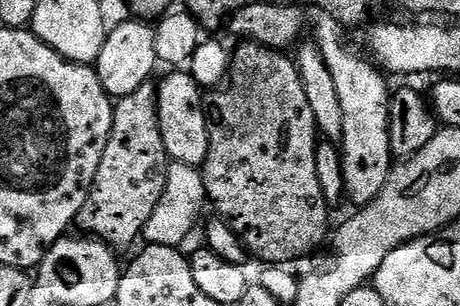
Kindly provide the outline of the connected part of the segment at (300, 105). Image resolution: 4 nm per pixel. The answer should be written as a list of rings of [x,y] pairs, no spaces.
[[[241,41],[237,50],[233,49],[230,54],[230,65],[226,75],[226,85],[216,88],[207,95],[206,113],[208,116],[208,131],[210,132],[210,152],[206,156],[202,167],[204,187],[208,193],[208,202],[216,205],[215,213],[223,218],[228,227],[243,240],[247,253],[256,258],[261,258],[264,264],[293,264],[299,258],[312,254],[324,242],[324,237],[329,237],[328,213],[330,207],[322,196],[322,188],[318,185],[318,168],[314,168],[316,148],[318,145],[318,131],[314,112],[310,109],[310,100],[306,100],[306,88],[302,88],[300,73],[295,61],[287,53],[271,50],[265,46],[259,46],[257,42]]]

